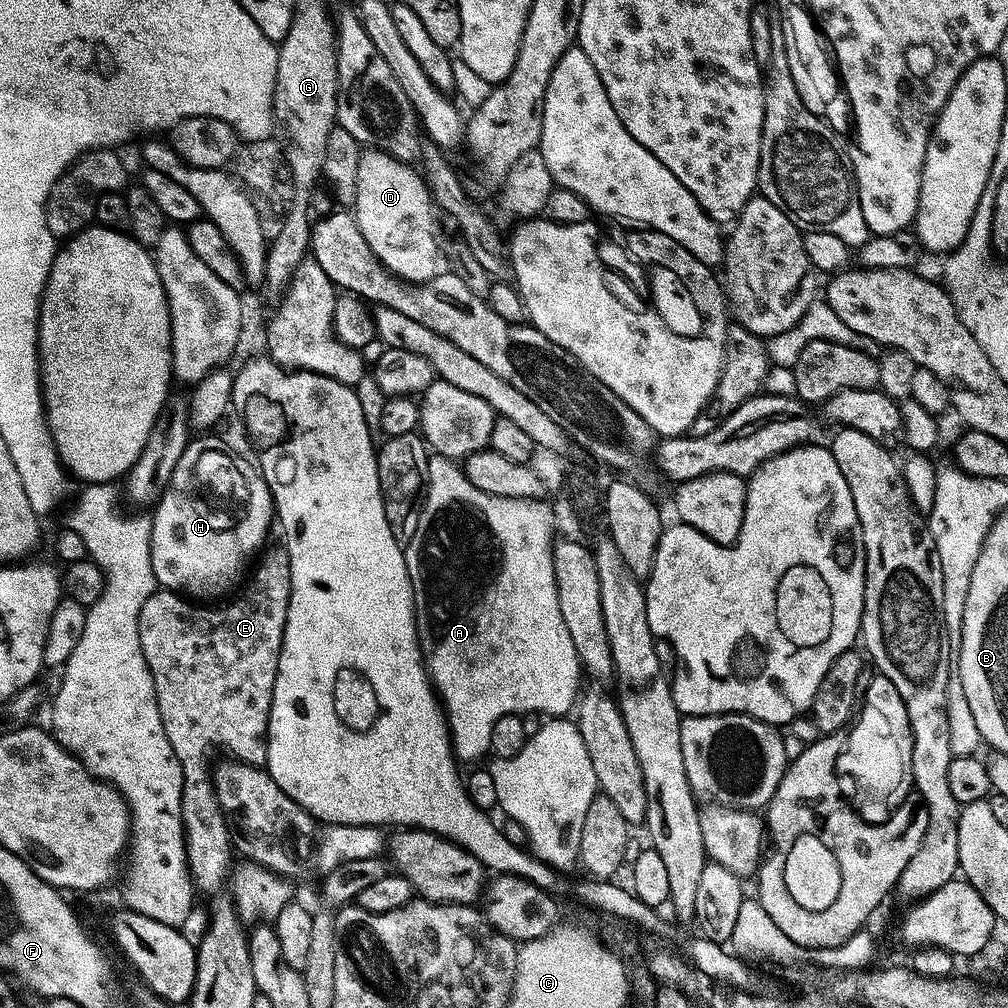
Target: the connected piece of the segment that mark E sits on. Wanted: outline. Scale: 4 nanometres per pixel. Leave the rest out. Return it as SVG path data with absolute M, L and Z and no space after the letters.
M284 546L270 548L259 557L260 565L258 560L256 573L255 568L251 573L253 576L248 584L248 593L241 600L233 599L228 602L233 604L216 608L220 606L201 606L179 592L157 590L146 606L142 606L140 615L142 654L154 678L162 726L166 726L166 738L170 738L170 746L174 746L174 754L184 771L182 814L184 835L188 842L188 871L192 874L197 893L204 895L205 892L208 896L223 890L234 868L234 832L216 797L210 764L208 768L208 754L215 748L221 748L228 752L224 754L242 764L264 768L268 762L268 727L292 597L292 560L288 556L288 549Z

